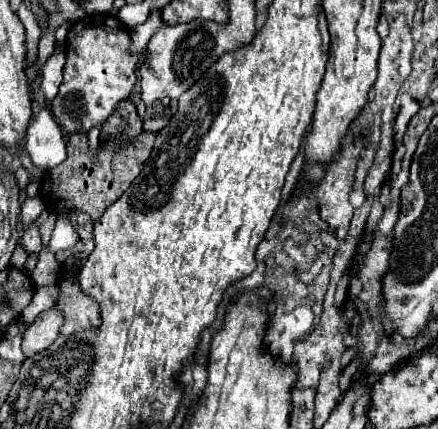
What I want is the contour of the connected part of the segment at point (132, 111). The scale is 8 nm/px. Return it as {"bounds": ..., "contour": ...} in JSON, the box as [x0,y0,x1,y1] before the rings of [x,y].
{"bounds":[100,99,142,141],"contour":[[[132,99],[118,103],[114,117],[110,115],[110,119],[104,123],[102,127],[102,135],[100,139],[104,141],[104,137],[110,135],[128,135],[128,137],[136,137],[142,133],[142,121],[136,113],[136,105]]]}

